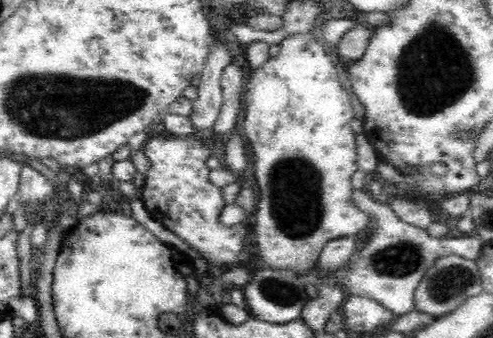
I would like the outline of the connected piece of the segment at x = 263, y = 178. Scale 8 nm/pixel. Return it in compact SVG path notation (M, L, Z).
M313 31L307 33L295 33L285 37L280 44L280 53L275 58L270 58L259 70L253 71L253 75L245 85L243 101L245 103L245 124L243 129L246 139L251 143L251 149L255 155L254 172L259 191L261 192L260 199L257 201L255 211L255 233L257 234L257 249L259 257L267 263L269 268L286 269L296 275L305 275L311 267L317 265L321 250L329 243L329 241L337 237L354 237L367 227L367 222L371 217L367 212L361 211L352 200L354 191L351 185L353 173L359 170L357 161L357 144L355 141L356 133L351 128L351 121L355 119L353 102L349 98L349 93L345 91L339 83L338 71L331 57L327 55L324 46L317 41L313 35Z

